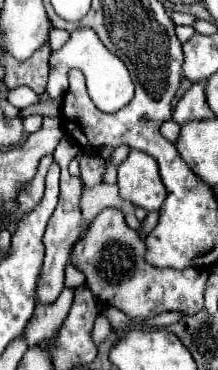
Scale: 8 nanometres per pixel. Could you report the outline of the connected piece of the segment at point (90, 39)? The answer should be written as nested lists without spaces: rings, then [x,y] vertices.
[[[76,28],[70,34],[70,40],[58,52],[50,54],[50,66],[52,66],[52,72],[50,72],[48,86],[46,86],[48,96],[54,96],[54,98],[62,96],[66,92],[68,72],[72,68],[78,68],[86,76],[86,86],[88,86],[88,94],[90,94],[92,102],[102,112],[118,112],[134,98],[134,84],[130,80],[128,68],[116,54],[112,54],[108,48],[104,48],[100,44],[100,38],[96,36],[96,32],[92,28]]]

